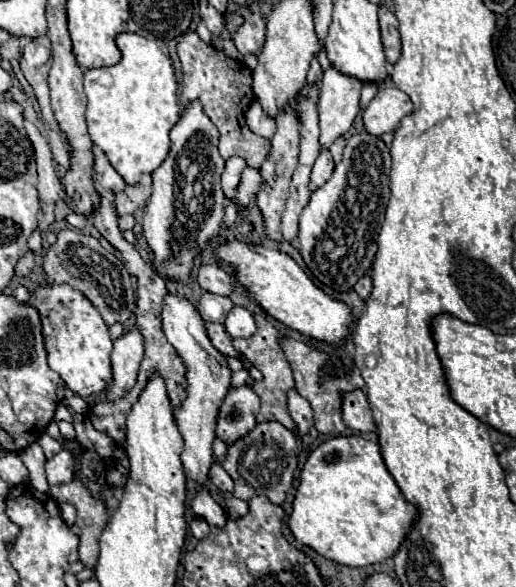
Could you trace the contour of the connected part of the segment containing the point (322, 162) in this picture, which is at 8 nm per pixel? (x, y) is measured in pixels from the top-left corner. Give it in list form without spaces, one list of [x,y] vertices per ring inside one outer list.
[[[321,149],[319,157],[317,157],[315,165],[313,165],[313,173],[311,173],[311,185],[309,185],[309,189],[315,191],[317,187],[321,187],[321,185],[331,177],[333,167],[335,167],[335,163],[333,163],[333,157],[331,157],[329,149]]]

